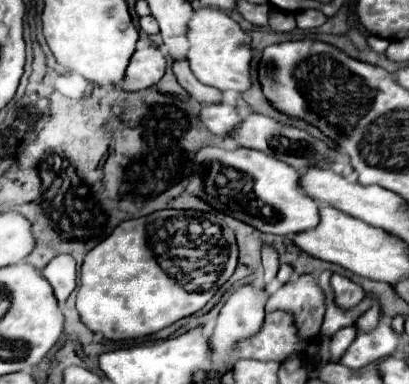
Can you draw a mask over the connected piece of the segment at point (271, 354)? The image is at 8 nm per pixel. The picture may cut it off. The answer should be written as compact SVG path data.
M273 311L265 315L265 323L261 333L249 341L249 345L241 345L237 353L241 359L261 359L261 361L283 361L295 351L305 351L307 343L299 341L297 329L293 329L293 317L281 311Z

